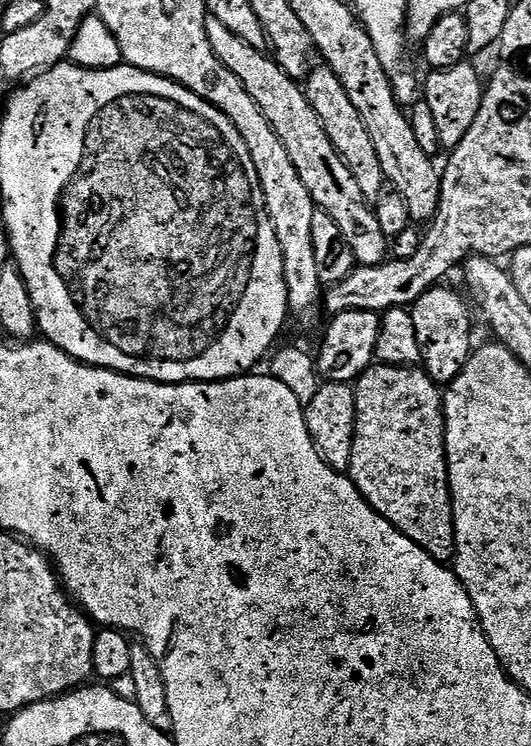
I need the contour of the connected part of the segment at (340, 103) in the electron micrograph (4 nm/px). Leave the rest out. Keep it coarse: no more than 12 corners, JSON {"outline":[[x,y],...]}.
{"outline":[[330,67],[306,81],[330,142],[367,198],[386,181],[370,130]]}

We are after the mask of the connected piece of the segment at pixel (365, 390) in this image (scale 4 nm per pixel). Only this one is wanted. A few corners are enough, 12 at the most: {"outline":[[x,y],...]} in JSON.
{"outline":[[423,367],[355,381],[347,475],[435,560],[456,554],[444,397]]}

